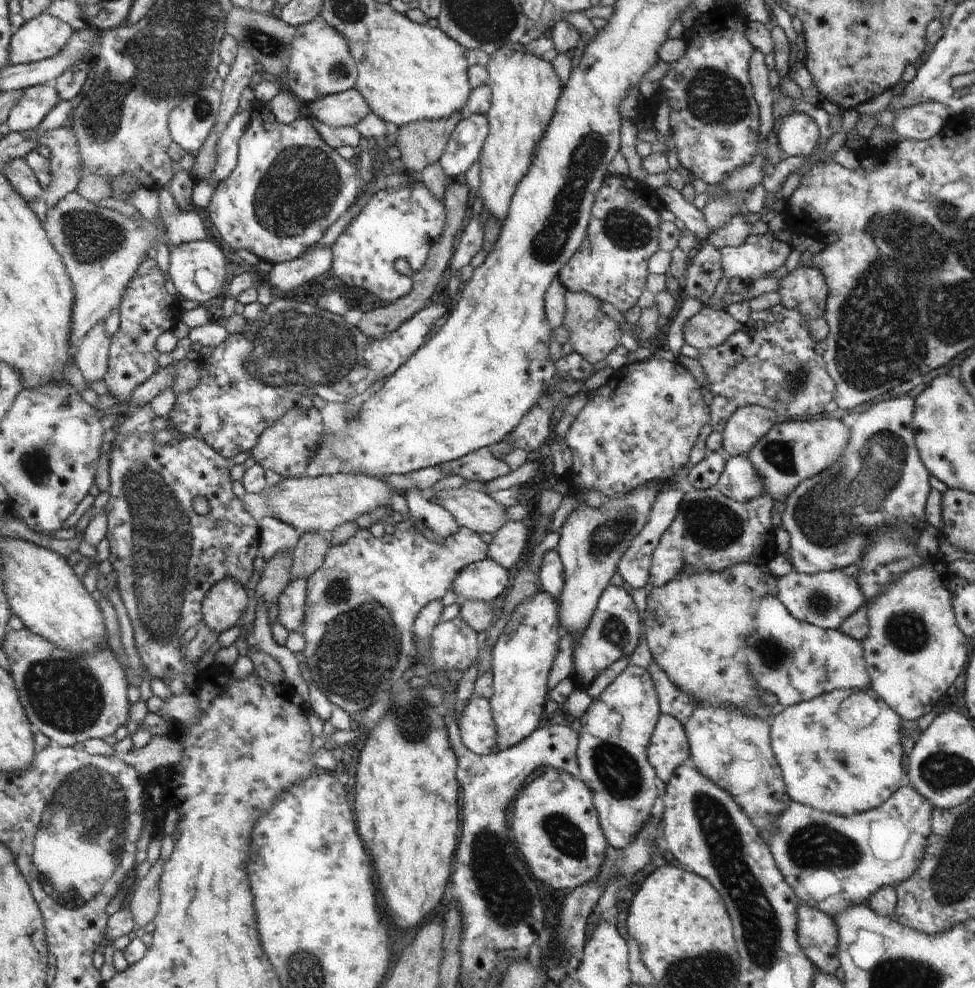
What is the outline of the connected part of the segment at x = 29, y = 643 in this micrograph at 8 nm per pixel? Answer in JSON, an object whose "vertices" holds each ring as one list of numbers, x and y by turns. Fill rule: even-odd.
{"vertices":[[29,628,9,629,2,650,9,661,20,702,34,731,42,732,60,747,102,739,126,726,130,716,126,674,122,661,104,642,94,654,66,652]]}

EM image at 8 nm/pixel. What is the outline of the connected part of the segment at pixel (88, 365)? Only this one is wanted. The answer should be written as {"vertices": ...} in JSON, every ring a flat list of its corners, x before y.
{"vertices":[[100,320,76,344,73,360,87,384,102,380,108,370,111,337,106,332,105,320]]}

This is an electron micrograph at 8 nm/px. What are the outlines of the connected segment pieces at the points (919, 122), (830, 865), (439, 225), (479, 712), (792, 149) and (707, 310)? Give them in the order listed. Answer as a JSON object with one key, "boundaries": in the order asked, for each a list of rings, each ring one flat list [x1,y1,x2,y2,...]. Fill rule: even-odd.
{"boundaries":[[[929,102,926,104,918,104,910,108,898,108,894,112,894,122,892,122,892,130,906,138,906,140,925,141,936,136,945,127,945,124,951,119,956,118,956,112,950,106,944,103]],[[909,782,908,785,900,787,894,792,878,808,852,816,828,814,792,801,784,812,780,812,776,816,776,822,770,828,770,834,763,837,767,841,776,868,782,872,786,884,794,890,800,901,806,902,808,906,821,907,819,904,814,904,810,894,800,892,800,888,802,888,800,874,802,872,808,874,816,868,828,868,840,880,842,888,848,890,848,908,850,908,854,904,856,906,867,904,870,896,880,888,889,886,895,889,900,882,908,880,918,870,918,866,924,858,924,848,928,844,928,836,932,834,932,810,934,810,932,804,924,796,920,796]],[[420,178,400,188,380,187,331,246,333,260,330,280,362,288,380,300,392,303,413,289,412,278,394,267,396,260,406,260,415,273,420,272,430,248,441,239,445,224,443,200,436,200]],[[472,695,460,712,458,728,464,746,477,755,486,756,497,751,496,724,488,699]],[[795,112,782,118,777,137,786,156,805,158,818,148,820,130,808,114]],[[701,306,684,326,684,344,700,351,724,344,728,336,740,332,744,324,736,321,726,310]]]}

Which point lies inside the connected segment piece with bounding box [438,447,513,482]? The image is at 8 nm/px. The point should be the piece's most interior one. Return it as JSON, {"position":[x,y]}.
{"position":[480,465]}

